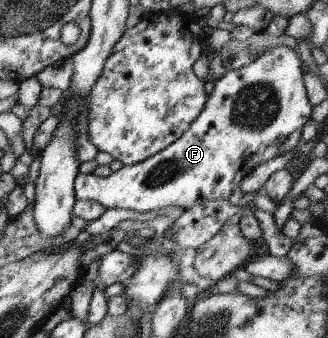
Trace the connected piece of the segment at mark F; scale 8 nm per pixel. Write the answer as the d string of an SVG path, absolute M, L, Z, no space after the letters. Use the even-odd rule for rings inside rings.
M280 45L265 50L249 65L224 73L213 83L212 92L198 118L179 139L142 162L122 166L106 178L78 173L73 180L75 200L91 200L105 209L123 208L138 213L156 211L162 207L190 208L206 200L228 200L241 180L258 165L286 150L295 151L302 143L302 127L310 118L312 106L307 99L302 63L297 56L292 49Z

